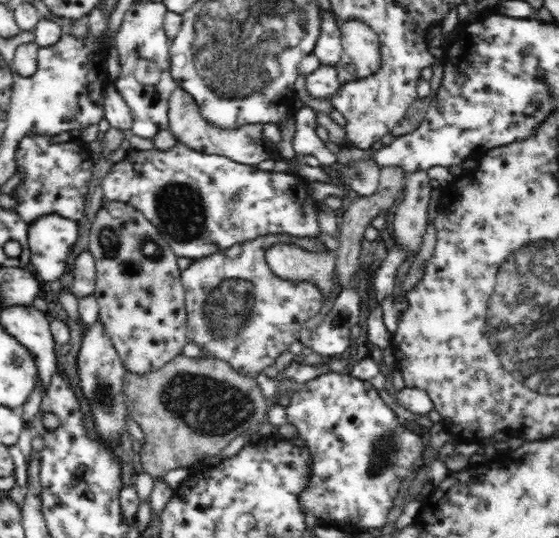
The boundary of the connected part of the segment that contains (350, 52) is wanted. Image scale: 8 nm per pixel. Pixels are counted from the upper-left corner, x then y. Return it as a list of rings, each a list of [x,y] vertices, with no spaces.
[[[347,18],[339,28],[342,32],[342,57],[335,65],[339,83],[366,77],[380,69],[382,54],[380,54],[378,34],[369,25],[366,25],[366,22],[362,21],[361,18]]]

